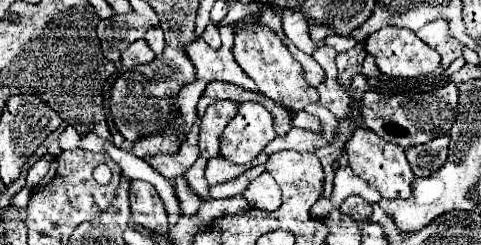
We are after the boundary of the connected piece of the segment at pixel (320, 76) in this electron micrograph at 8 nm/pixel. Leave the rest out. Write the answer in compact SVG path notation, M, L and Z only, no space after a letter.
M287 43L287 47L289 47L289 51L291 51L291 55L303 65L303 71L305 71L305 81L311 85L311 87L317 87L321 81L325 80L325 74L323 69L321 69L321 65L311 57L311 55L307 55L307 53L303 53L303 51L299 51L293 43Z

